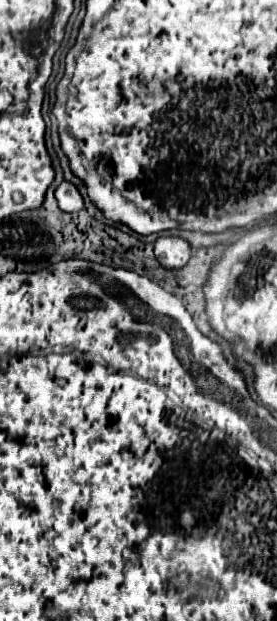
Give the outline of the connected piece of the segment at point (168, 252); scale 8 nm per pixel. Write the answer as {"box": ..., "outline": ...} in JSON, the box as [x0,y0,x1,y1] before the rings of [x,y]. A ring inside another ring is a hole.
{"box":[155,238,191,270],"outline":[[[157,238],[155,242],[155,258],[167,270],[183,268],[191,258],[191,246],[181,238]]]}

